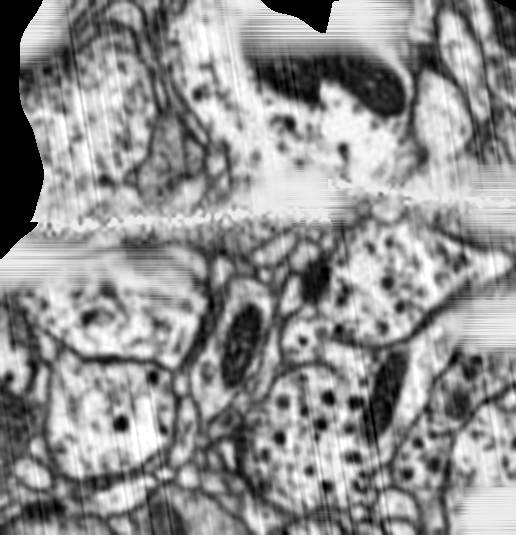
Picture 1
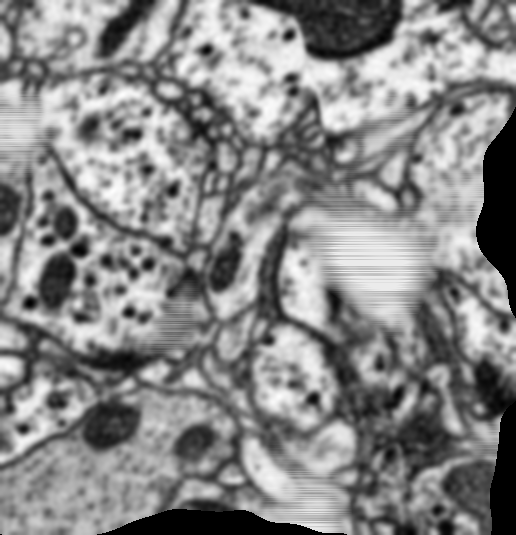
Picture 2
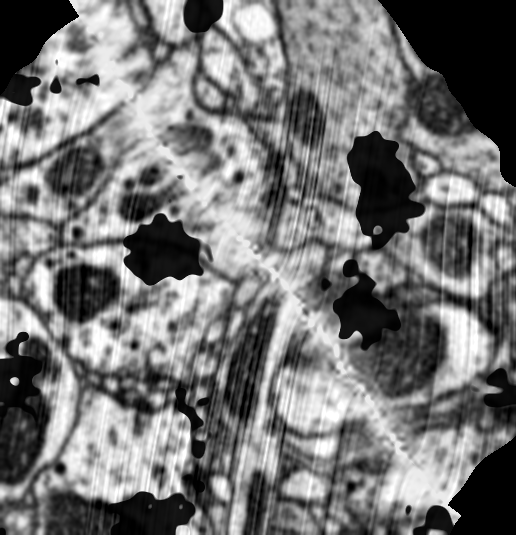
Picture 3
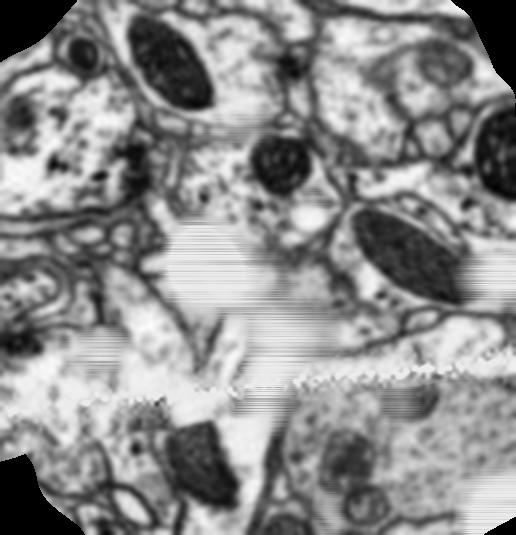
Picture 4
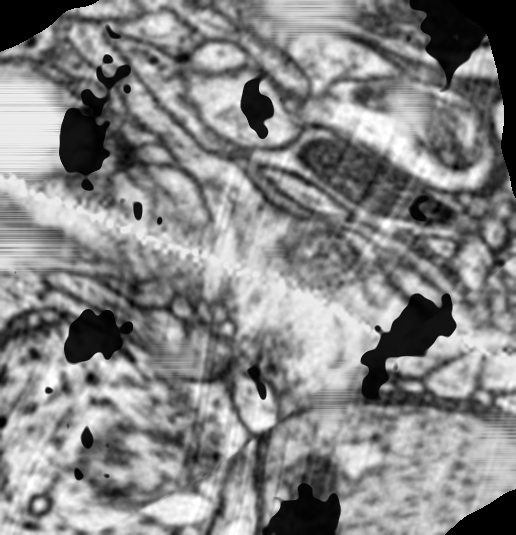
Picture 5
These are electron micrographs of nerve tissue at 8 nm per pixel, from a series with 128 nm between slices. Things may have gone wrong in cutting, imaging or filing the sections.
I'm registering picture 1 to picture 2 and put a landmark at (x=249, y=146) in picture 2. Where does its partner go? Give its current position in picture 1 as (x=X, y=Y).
(x=280, y=240)

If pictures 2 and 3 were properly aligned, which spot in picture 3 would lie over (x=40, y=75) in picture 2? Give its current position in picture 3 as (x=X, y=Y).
(x=7, y=291)

